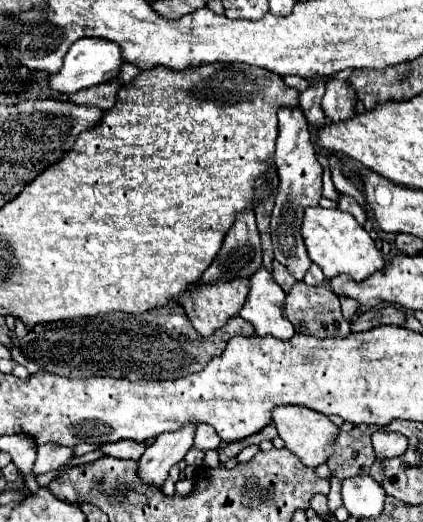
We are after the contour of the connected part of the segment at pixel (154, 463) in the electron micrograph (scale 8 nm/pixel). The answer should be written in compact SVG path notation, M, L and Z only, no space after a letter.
M188 424L188 428L180 428L176 432L164 432L164 436L158 436L154 444L150 444L144 456L138 460L140 478L146 484L154 482L160 488L168 478L168 470L172 468L172 464L178 464L192 448L194 430L196 424Z

